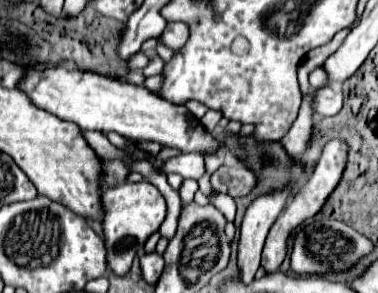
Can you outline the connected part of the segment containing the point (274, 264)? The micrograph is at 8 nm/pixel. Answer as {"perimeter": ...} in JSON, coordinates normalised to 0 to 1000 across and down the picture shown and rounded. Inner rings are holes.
{"perimeter":[[[876,474],[860,509],[854,509],[854,529],[849,543],[839,549],[817,618],[807,625],[807,638],[796,638],[780,672],[770,679],[770,693],[754,700],[754,713],[743,720],[743,734],[733,741],[733,754],[722,761],[712,802],[706,802],[706,823],[701,823],[701,850],[696,850],[696,891],[690,904],[701,911],[701,925],[733,925],[738,904],[749,898],[754,870],[759,870],[759,823],[770,809],[770,795],[807,754],[807,747],[823,747],[833,741],[849,713],[854,713],[854,693],[870,679],[876,652],[886,652],[886,638],[897,631],[897,611],[907,597],[907,570],[918,556],[918,481],[907,474]]]}

